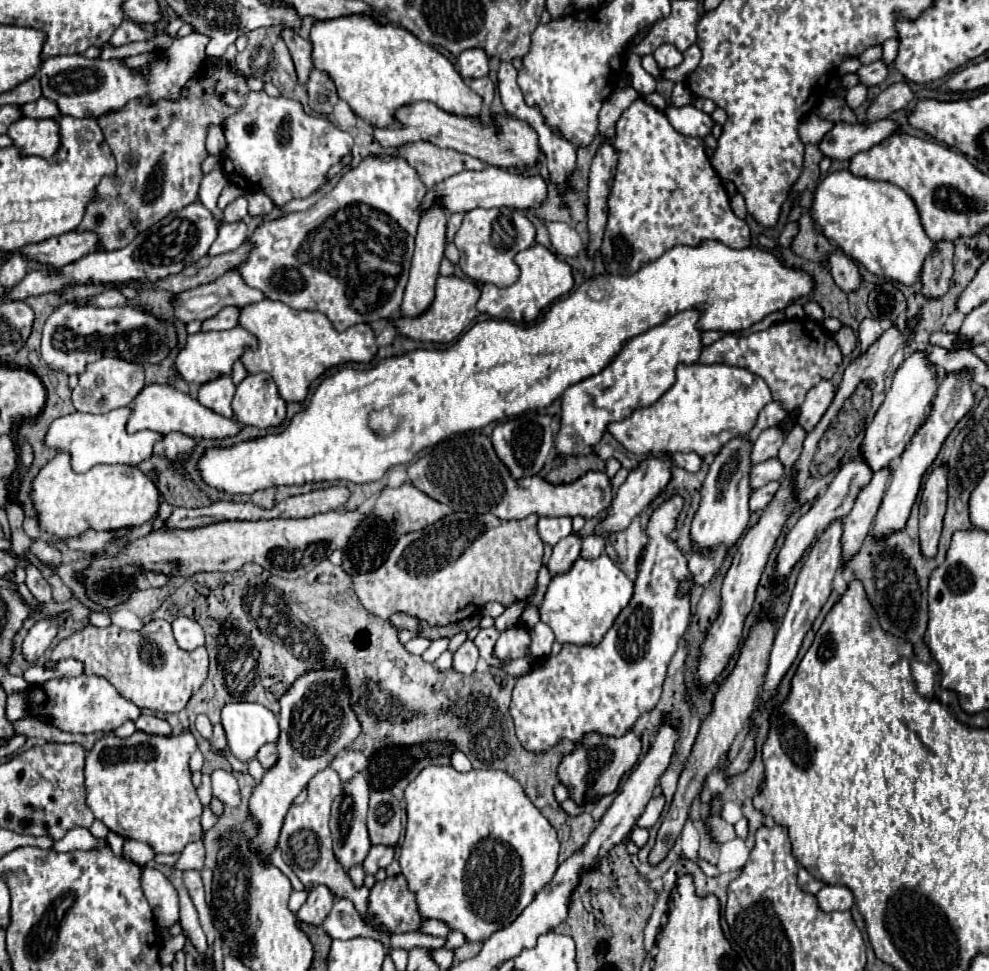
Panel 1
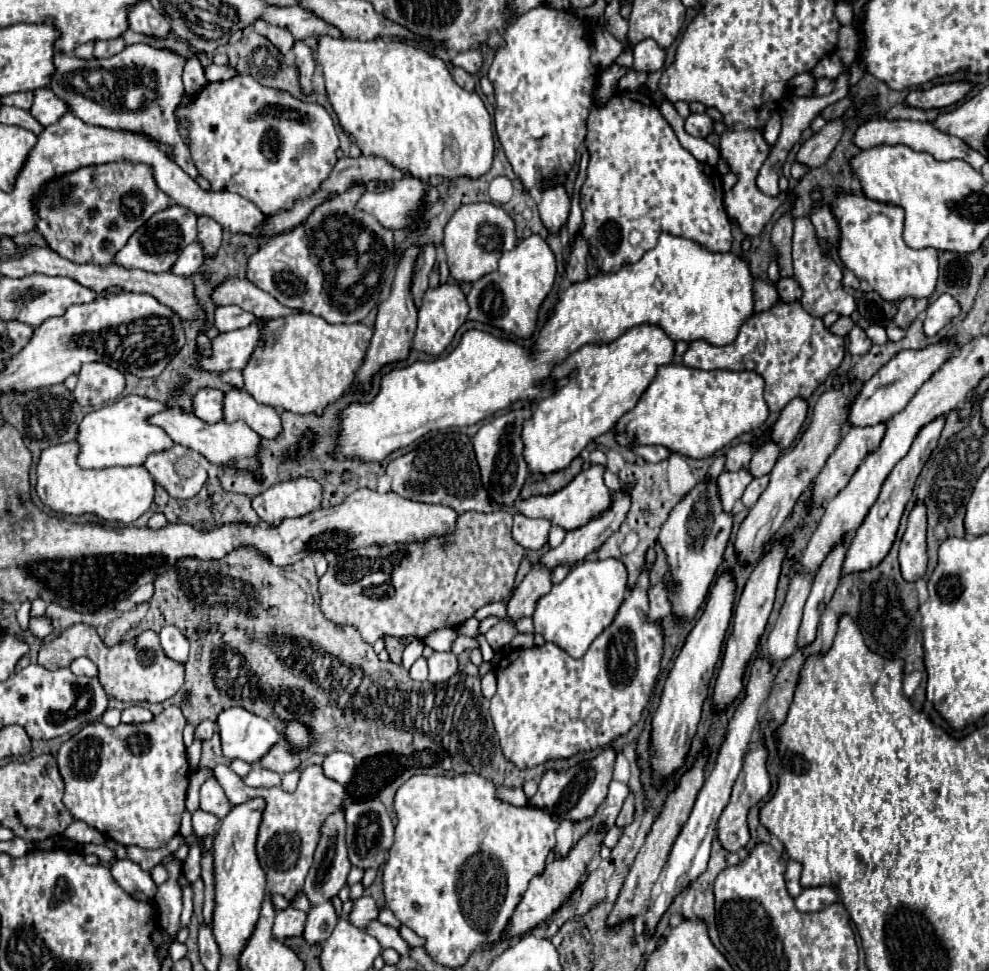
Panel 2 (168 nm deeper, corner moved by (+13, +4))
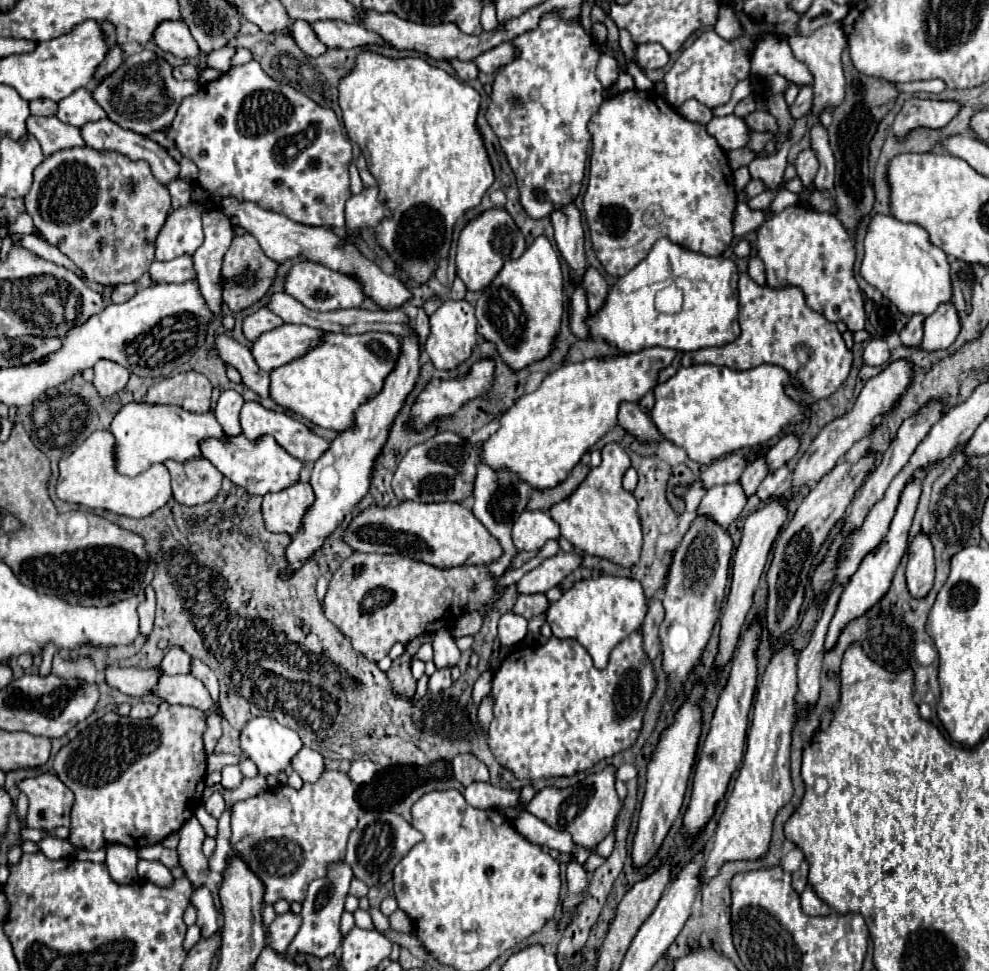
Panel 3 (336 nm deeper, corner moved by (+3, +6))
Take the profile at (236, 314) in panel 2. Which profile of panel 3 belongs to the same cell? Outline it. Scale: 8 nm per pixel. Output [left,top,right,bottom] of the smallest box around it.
[243,308,285,342]

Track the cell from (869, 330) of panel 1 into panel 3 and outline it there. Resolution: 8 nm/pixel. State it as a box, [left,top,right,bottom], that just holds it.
[863,340,891,366]

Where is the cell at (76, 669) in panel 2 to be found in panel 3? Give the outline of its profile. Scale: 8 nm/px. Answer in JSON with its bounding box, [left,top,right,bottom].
[105,666,159,698]

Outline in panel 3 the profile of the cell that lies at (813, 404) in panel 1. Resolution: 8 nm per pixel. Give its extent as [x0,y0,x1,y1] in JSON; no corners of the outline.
[765,436,799,472]

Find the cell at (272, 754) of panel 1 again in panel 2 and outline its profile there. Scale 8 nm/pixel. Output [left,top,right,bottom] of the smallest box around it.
[257,744,301,772]

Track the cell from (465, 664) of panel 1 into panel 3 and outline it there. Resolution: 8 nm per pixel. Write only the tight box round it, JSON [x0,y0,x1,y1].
[427,668,453,694]

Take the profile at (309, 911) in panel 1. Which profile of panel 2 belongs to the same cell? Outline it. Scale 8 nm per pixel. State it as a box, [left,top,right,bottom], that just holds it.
[273,906,307,940]

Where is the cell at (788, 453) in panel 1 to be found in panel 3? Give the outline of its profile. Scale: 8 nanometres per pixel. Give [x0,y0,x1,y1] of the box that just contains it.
[739,458,769,496]

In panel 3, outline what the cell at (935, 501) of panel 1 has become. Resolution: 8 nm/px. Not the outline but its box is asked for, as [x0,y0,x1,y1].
[907,534,935,598]

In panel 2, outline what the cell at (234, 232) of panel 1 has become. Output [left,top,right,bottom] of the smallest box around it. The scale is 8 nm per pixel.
[173,242,205,276]

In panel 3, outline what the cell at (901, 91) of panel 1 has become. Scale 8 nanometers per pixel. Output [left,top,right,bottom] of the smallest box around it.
[795,148,819,184]

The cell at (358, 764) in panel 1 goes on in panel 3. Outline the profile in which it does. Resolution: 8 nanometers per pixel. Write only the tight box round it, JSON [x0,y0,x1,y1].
[349,760,377,784]

